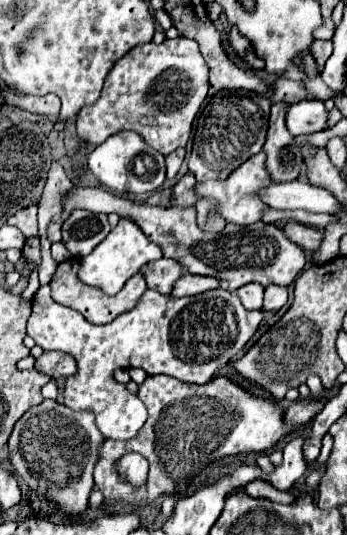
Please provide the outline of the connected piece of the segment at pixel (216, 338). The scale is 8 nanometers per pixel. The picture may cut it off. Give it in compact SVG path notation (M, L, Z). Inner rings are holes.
M41 286L33 296L33 314L27 322L27 334L43 350L61 350L61 352L71 354L77 360L77 372L73 376L65 378L63 404L67 408L93 412L95 424L105 438L129 440L129 438L137 436L139 428L148 418L148 412L136 394L131 394L124 384L114 380L112 376L115 368L143 368L151 376L167 374L167 376L179 378L181 382L205 384L233 360L233 356L259 330L261 322L263 322L263 310L249 312L243 308L237 292L229 292L225 288L215 288L215 290L209 290L203 294L195 294L191 298L173 298L173 296L163 296L155 290L145 290L143 296L139 298L139 302L135 304L135 308L117 316L113 322L109 322L105 326L97 326L97 324L87 322L77 310L57 304L49 294L49 286Z

